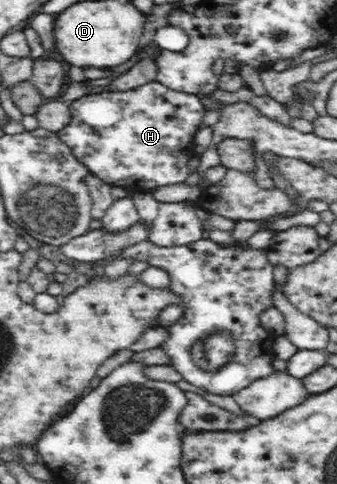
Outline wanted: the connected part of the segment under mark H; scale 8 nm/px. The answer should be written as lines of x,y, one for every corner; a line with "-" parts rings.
146,82
138,88
120,92
100,92
82,96
69,106
71,121
59,130
58,136
70,147
94,176
113,186
122,186
131,192
158,189
160,186
180,184
186,180
188,160
197,155
193,140
208,110
201,97
172,90
161,82

